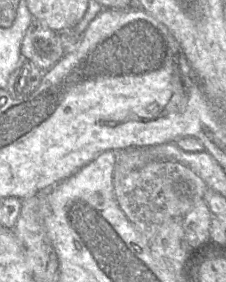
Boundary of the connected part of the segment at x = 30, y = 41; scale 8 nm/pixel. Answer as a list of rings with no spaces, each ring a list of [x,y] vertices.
[[[33,19],[24,33],[21,54],[45,72],[64,56],[64,48],[58,32]]]

